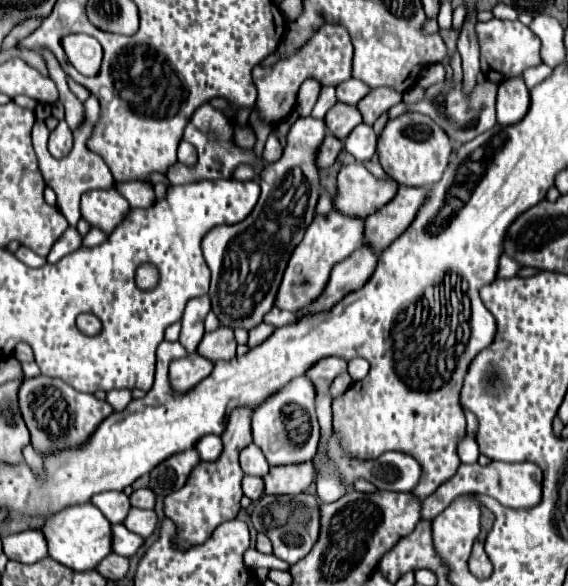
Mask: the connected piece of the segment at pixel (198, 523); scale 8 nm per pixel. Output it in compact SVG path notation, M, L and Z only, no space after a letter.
M234 408L230 412L230 420L226 420L226 432L222 432L222 456L214 462L200 462L192 468L186 484L178 490L172 492L170 496L164 498L164 514L170 518L178 532L174 536L174 548L178 550L188 550L190 546L202 544L212 530L226 522L236 518L240 510L240 498L242 498L242 468L238 464L238 454L244 446L252 442L252 432L250 432L250 418L252 418L252 408Z

